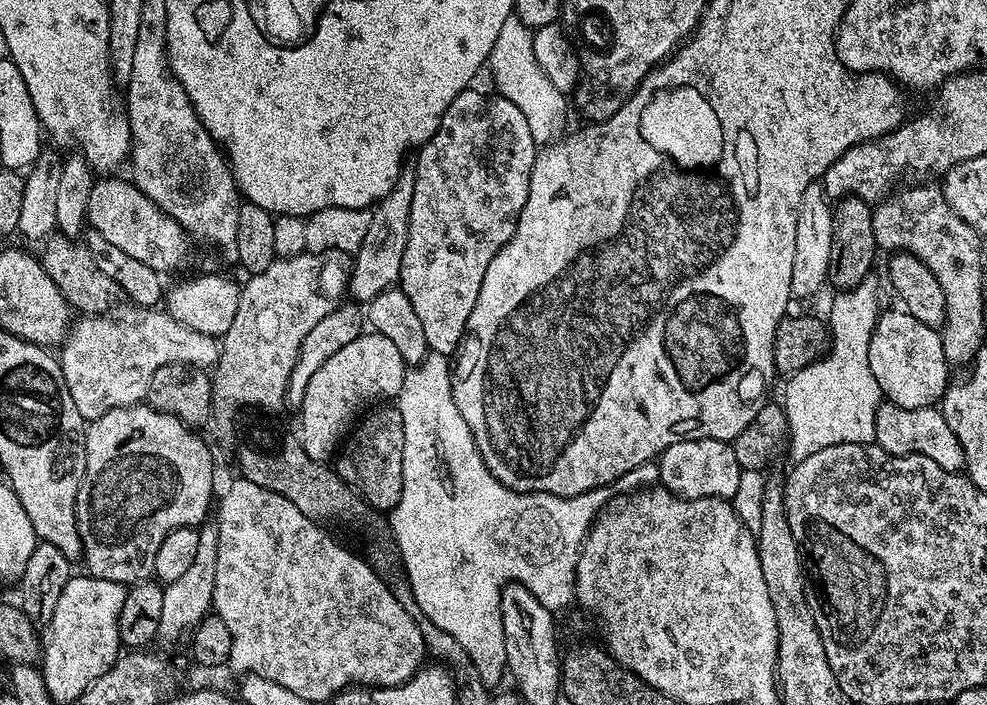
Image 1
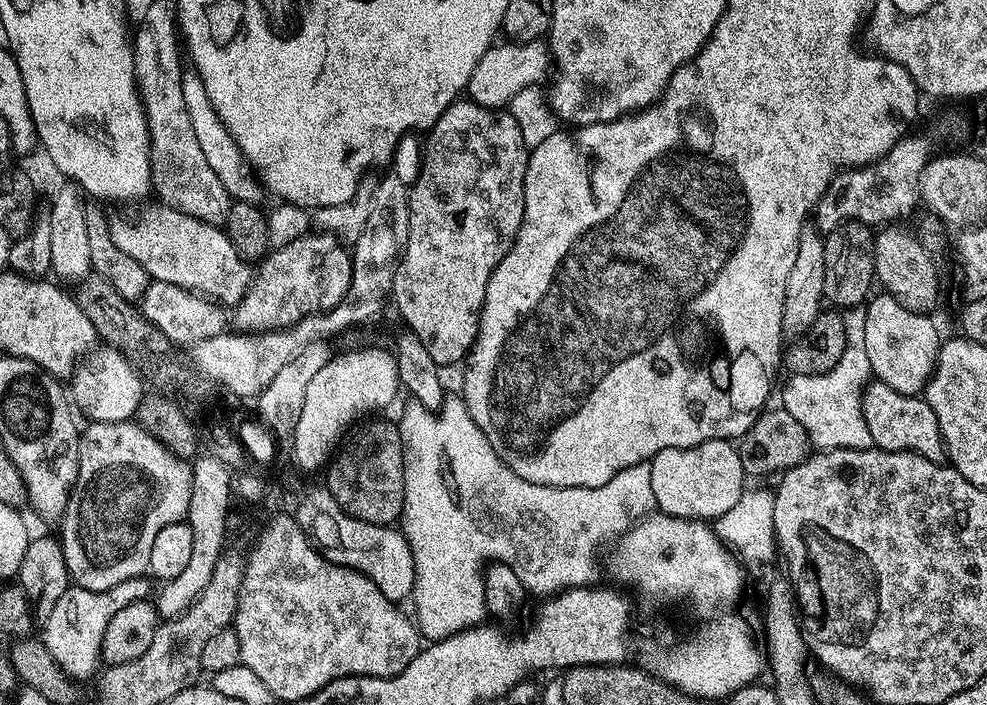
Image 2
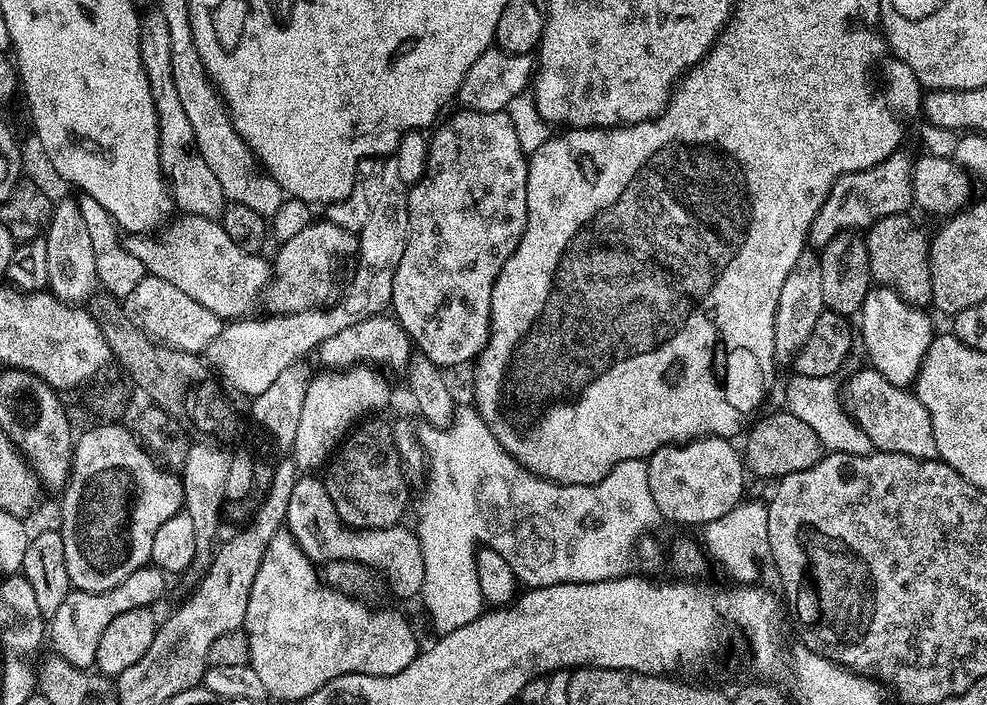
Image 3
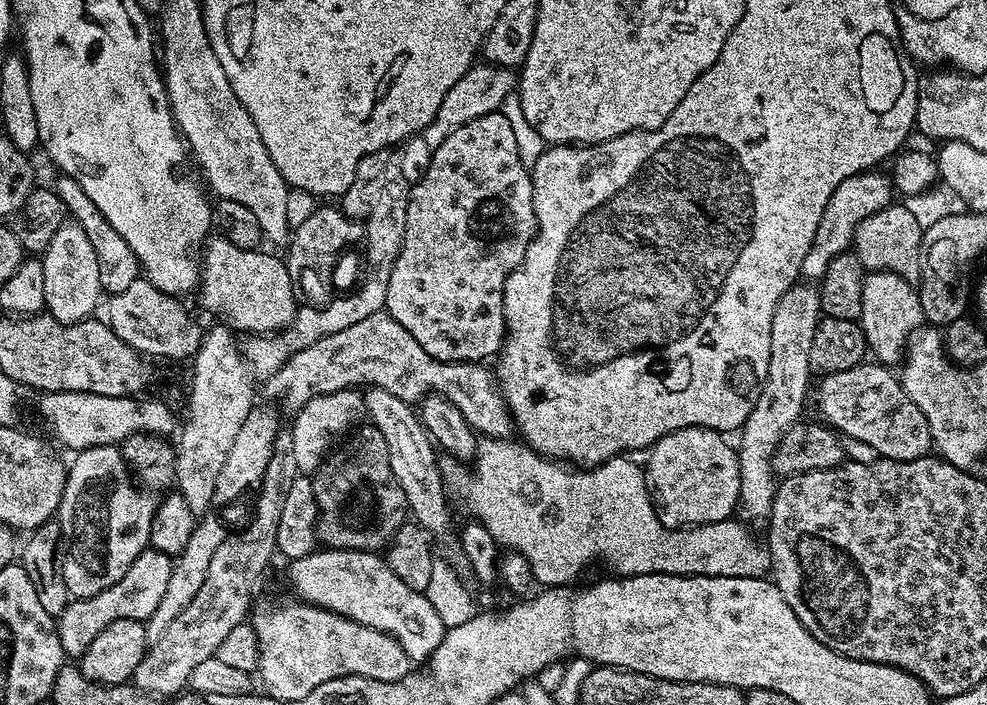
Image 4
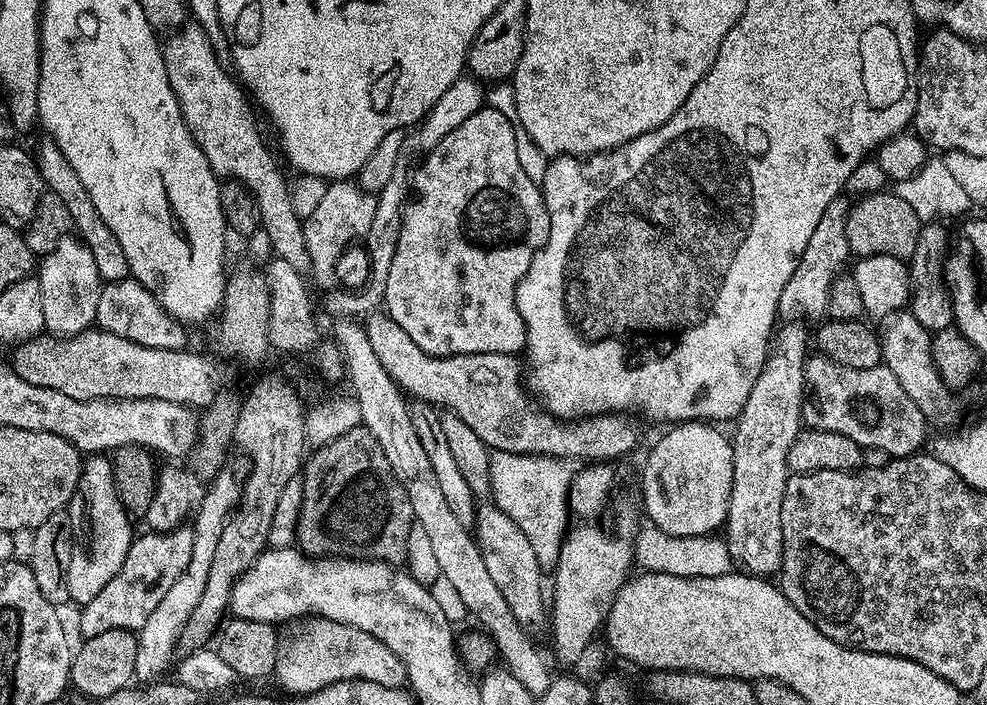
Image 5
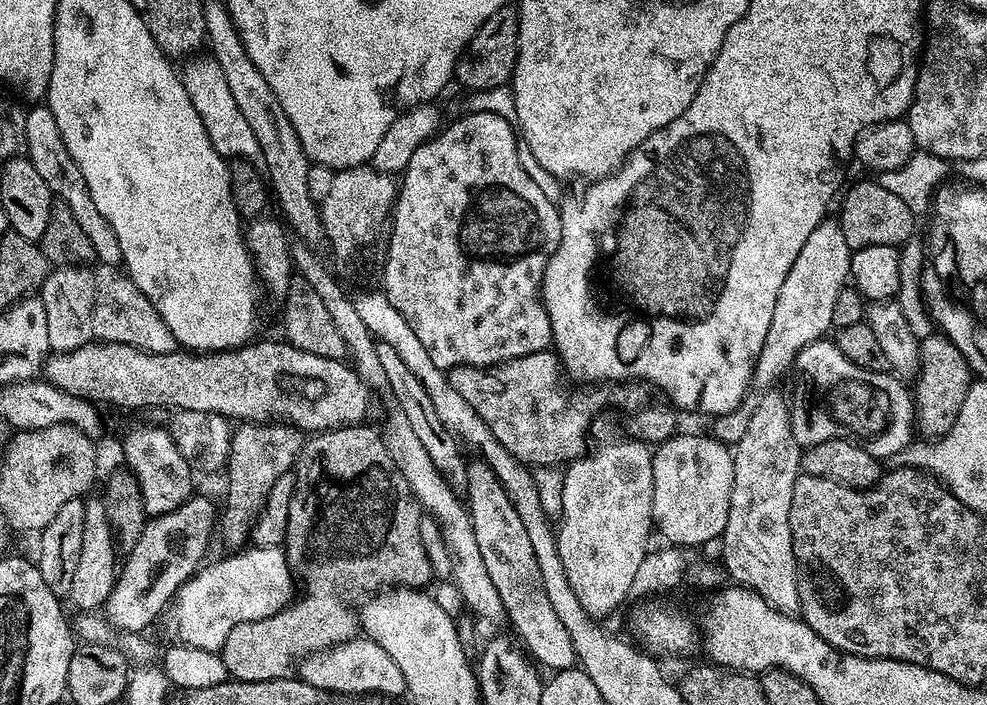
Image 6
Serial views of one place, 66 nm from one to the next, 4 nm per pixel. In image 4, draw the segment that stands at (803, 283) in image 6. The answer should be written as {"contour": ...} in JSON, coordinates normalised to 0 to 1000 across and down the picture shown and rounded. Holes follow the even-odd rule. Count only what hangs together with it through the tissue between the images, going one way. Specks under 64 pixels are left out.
{"contour":[[[880,241],[857,252],[857,258],[849,264],[845,275],[841,275],[841,287],[837,287],[837,298],[833,298],[829,326],[825,326],[825,343],[821,343],[821,355],[811,379],[812,387],[820,399],[831,400],[841,372],[852,359],[860,356],[869,315],[873,315],[873,309],[888,304],[890,298],[902,292],[905,287],[906,262],[903,248],[896,245],[895,250],[892,241]]]}

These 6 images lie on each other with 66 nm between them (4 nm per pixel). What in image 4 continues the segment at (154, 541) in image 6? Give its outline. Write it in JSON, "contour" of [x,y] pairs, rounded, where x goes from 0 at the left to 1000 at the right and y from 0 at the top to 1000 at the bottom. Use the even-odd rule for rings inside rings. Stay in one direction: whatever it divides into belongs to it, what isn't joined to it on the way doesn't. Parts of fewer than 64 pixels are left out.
{"contour":[[[151,774],[143,789],[136,791],[136,803],[132,803],[132,809],[128,809],[128,814],[124,814],[124,820],[116,826],[116,831],[91,848],[70,850],[59,877],[59,915],[61,913],[62,922],[69,929],[66,932],[80,933],[87,916],[91,916],[91,911],[95,911],[95,905],[99,905],[99,899],[103,899],[103,894],[111,888],[111,882],[120,882],[124,877],[149,882],[156,865],[160,865],[164,843],[168,843],[175,799],[175,790]]]}

